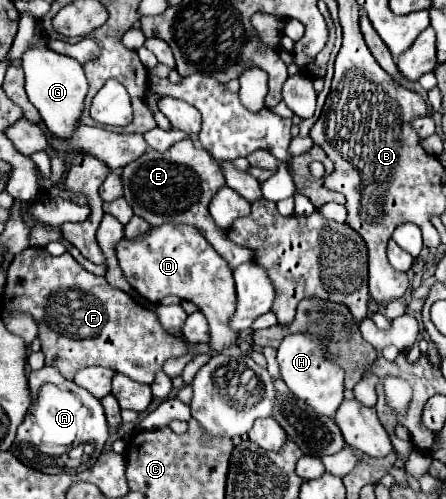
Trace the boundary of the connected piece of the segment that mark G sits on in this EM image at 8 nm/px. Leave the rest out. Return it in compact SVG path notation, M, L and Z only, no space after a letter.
M32 44L22 54L22 70L26 74L26 94L28 94L30 102L42 114L46 128L56 138L68 138L70 132L78 124L78 118L80 118L82 106L84 106L84 98L88 92L88 82L82 72L82 64L74 58L52 52L48 46Z

